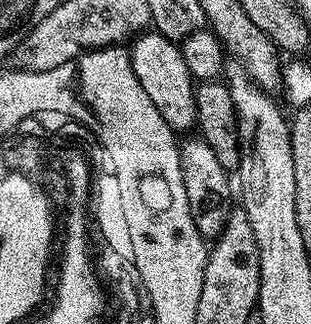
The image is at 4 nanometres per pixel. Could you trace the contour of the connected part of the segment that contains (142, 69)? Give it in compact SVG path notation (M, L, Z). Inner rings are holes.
M152 29L138 34L132 43L133 47L128 48L131 67L135 69L135 77L139 77L143 93L147 93L155 109L159 109L159 117L163 117L175 133L192 132L197 122L197 88L193 74L187 69L187 61L183 61L180 46Z

